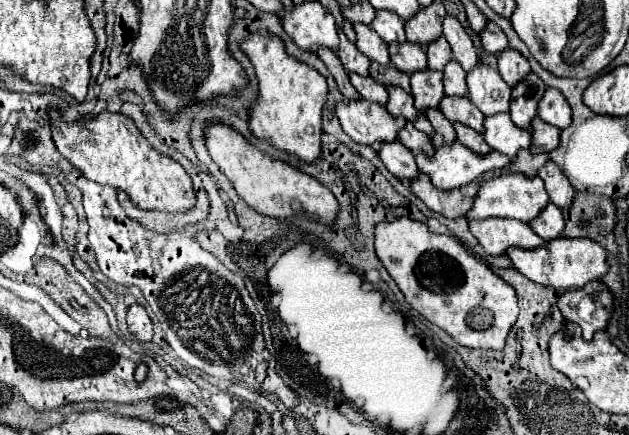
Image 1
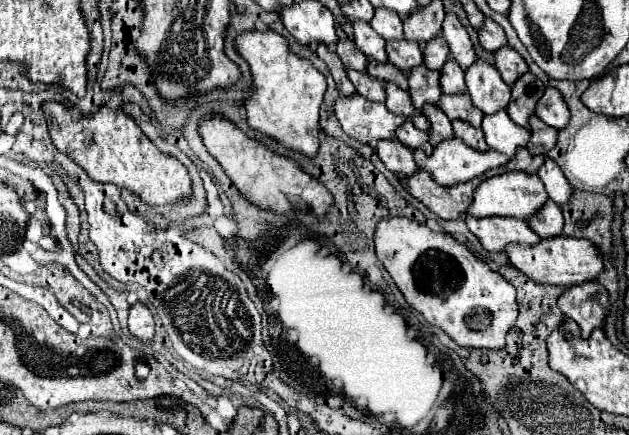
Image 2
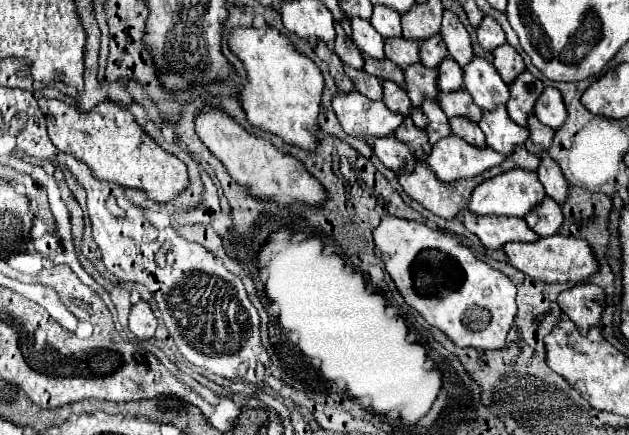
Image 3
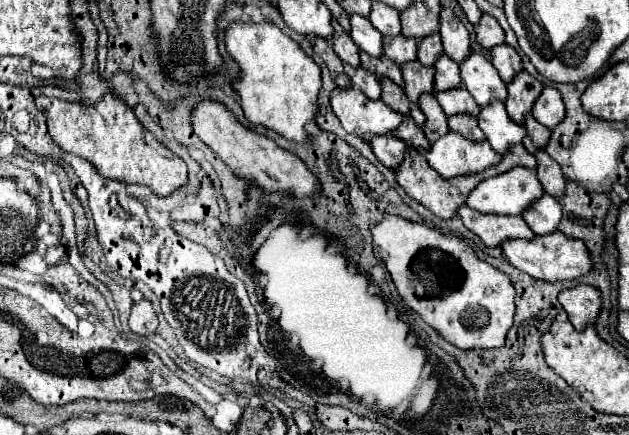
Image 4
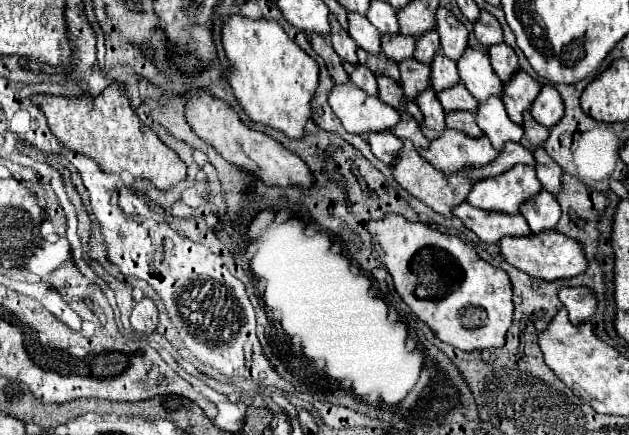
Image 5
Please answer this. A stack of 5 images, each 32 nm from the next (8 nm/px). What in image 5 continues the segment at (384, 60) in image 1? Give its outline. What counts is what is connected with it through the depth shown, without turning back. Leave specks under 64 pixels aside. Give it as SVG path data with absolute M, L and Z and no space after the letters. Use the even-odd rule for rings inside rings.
M348 12L348 34L368 54L380 52L380 32L372 24L368 24L366 16L356 14L356 12Z

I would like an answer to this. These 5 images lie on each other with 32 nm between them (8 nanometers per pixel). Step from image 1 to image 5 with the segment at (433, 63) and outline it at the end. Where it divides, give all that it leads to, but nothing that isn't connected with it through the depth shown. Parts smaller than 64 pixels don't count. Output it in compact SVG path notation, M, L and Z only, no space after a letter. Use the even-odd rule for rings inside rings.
M430 30L426 32L424 36L418 38L416 42L416 48L414 48L414 58L422 64L430 64L432 62L432 56L440 50L440 40L436 36L436 30Z

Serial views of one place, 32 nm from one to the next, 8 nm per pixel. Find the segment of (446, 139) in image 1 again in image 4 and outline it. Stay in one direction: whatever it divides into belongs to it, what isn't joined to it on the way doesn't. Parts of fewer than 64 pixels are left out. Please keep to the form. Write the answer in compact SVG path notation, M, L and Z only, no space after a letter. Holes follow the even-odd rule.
M428 92L428 94L420 96L418 106L420 106L420 110L422 110L424 116L426 116L426 122L424 122L422 130L424 130L424 134L428 136L428 140L434 142L434 140L438 140L440 136L444 136L444 134L448 132L448 124L446 124L446 114L444 114L444 110L440 108L438 100Z

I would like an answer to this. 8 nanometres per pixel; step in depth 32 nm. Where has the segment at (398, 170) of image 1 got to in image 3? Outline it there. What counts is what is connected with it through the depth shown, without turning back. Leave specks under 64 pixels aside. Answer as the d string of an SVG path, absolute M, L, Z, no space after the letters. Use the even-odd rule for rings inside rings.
M394 136L376 138L372 144L372 150L378 156L378 160L394 172L400 172L404 168L412 168L412 164L414 164L414 162L410 162L410 158L412 158L410 148L404 142L396 140Z

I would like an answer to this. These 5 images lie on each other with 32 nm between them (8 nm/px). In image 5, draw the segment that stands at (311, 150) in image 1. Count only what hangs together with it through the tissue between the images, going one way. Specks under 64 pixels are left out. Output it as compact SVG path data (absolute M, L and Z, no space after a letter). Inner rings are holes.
M242 14L224 18L222 46L228 58L226 78L246 114L264 126L284 132L288 138L304 136L304 126L312 118L312 92L318 84L318 64L298 44L294 44L276 20L252 20Z

